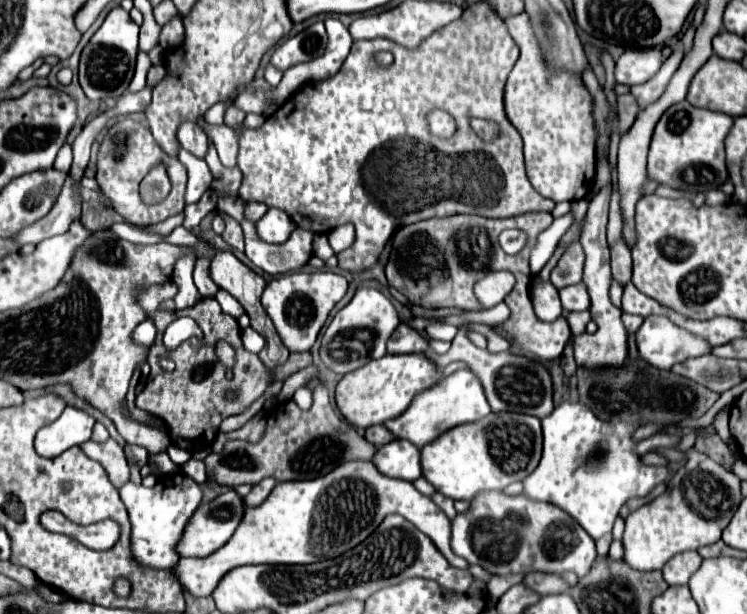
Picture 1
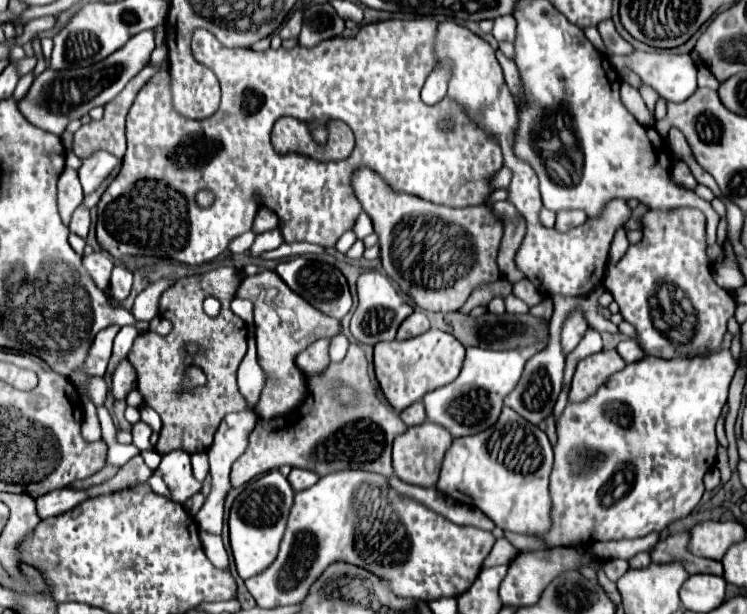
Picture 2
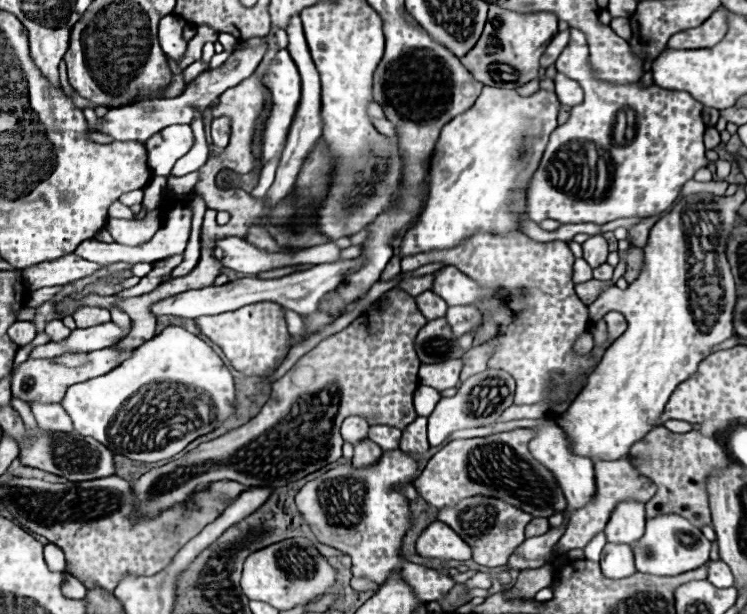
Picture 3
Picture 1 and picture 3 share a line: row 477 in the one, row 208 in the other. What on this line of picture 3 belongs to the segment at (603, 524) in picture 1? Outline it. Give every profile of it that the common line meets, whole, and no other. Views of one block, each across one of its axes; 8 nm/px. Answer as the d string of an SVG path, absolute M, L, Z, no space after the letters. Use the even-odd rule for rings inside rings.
M570 28L570 44L556 60L556 70L576 80L584 90L584 100L576 104L570 112L566 124L558 126L548 142L548 148L542 156L540 168L536 170L530 186L528 186L528 208L530 220L536 224L542 220L558 220L562 224L608 224L618 218L628 216L654 216L668 210L680 194L684 182L694 178L694 174L708 166L704 152L704 130L702 122L702 104L694 100L686 92L664 90L658 86L642 88L640 82L614 86L610 82L602 82L594 78L594 70L590 66L588 44L582 32ZM620 114L624 114L626 128L622 134L616 134L616 124ZM628 122L634 122L628 126ZM632 134L632 136L630 136Z

